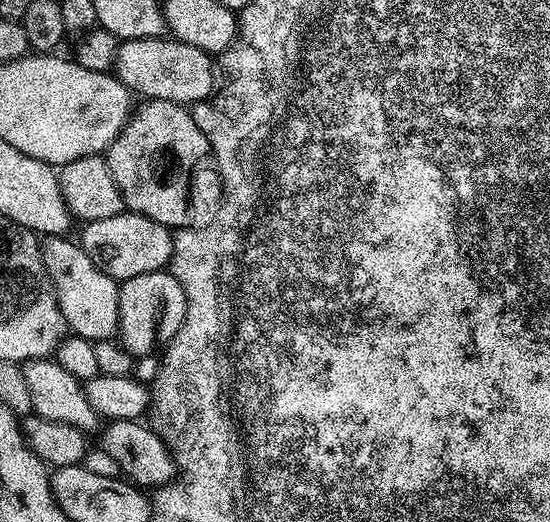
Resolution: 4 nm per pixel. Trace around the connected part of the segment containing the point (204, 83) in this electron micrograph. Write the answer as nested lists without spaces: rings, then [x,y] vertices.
[[[148,37],[147,39],[131,39],[130,41],[122,41],[117,46],[117,54],[113,59],[112,72],[115,76],[129,88],[130,94],[136,95],[138,98],[148,99],[150,101],[170,101],[176,105],[184,105],[186,107],[192,107],[199,101],[208,101],[212,98],[215,92],[215,84],[213,85],[213,69],[215,73],[215,61],[210,54],[204,53],[199,47],[191,47],[187,43],[182,41],[175,41],[172,39],[162,39],[161,37]]]

